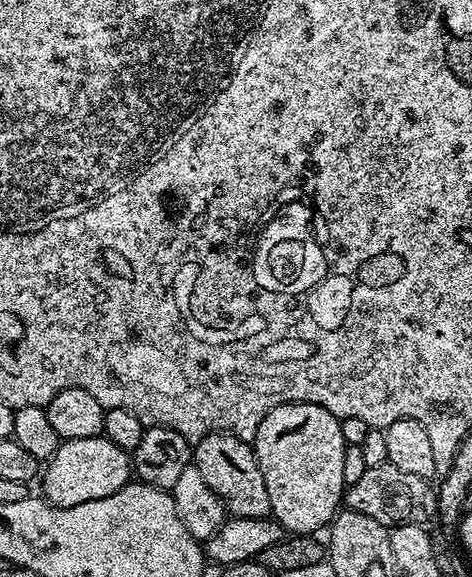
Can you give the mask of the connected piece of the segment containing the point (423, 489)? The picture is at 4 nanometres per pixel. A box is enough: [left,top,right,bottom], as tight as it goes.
[345,462,437,528]

